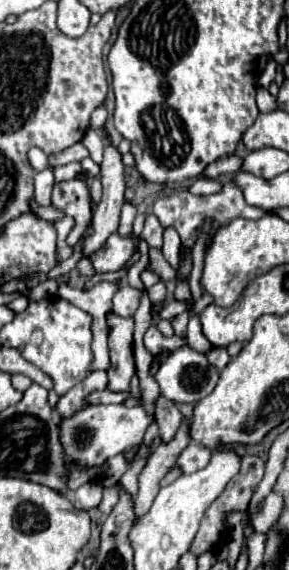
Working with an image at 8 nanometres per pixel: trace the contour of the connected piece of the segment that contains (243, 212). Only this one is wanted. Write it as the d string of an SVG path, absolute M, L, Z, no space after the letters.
M227 181L221 189L221 193L215 193L215 195L207 195L207 197L195 197L191 195L189 191L181 191L181 193L173 193L169 197L161 197L155 201L153 205L153 213L155 217L159 219L159 223L163 227L175 227L177 233L181 235L181 245L185 247L193 247L195 245L195 239L201 231L201 225L207 217L213 217L215 223L213 223L213 231L221 225L227 225L231 219L235 217L245 217L245 219L259 219L265 215L263 209L259 207L247 207L245 199L243 199L243 191L239 191L239 187L235 187L235 183Z

